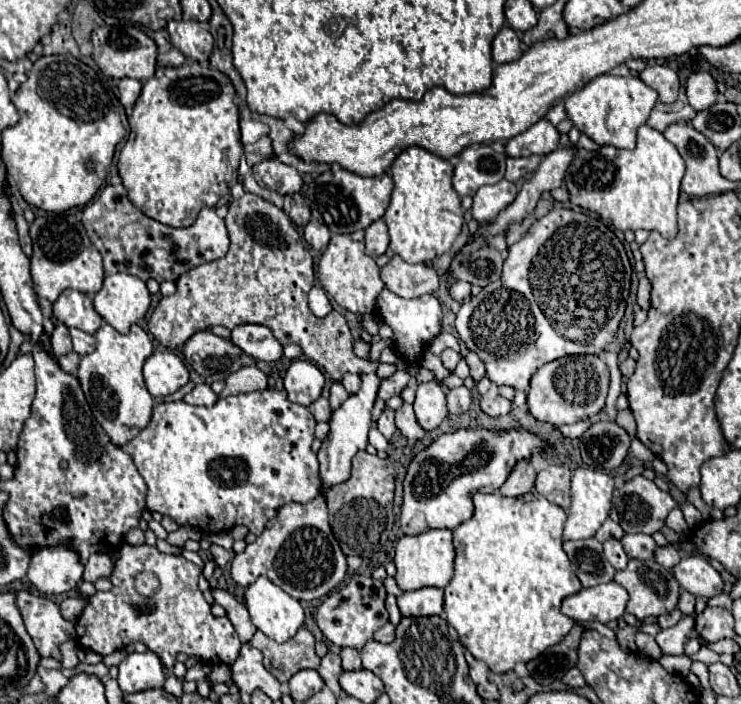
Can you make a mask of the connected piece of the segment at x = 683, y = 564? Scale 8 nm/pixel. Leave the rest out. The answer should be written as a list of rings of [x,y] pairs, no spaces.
[[[698,555],[682,557],[680,563],[674,565],[672,573],[674,573],[678,585],[696,597],[700,597],[700,595],[714,597],[724,587],[720,573],[706,559],[698,557]]]

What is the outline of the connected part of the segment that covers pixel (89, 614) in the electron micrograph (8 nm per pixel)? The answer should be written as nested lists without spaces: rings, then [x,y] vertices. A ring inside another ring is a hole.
[[[124,545],[120,553],[120,559],[114,563],[114,573],[110,575],[110,591],[96,591],[90,597],[78,593],[86,599],[84,611],[76,621],[76,643],[82,649],[90,649],[104,657],[122,647],[144,643],[162,659],[166,667],[176,663],[178,653],[186,653],[208,663],[222,661],[232,665],[236,661],[240,653],[240,639],[228,617],[216,619],[210,613],[210,605],[198,589],[198,565],[180,555],[160,553],[150,545]],[[138,573],[154,573],[158,577],[160,587],[152,597],[142,597],[134,589],[134,579]]]

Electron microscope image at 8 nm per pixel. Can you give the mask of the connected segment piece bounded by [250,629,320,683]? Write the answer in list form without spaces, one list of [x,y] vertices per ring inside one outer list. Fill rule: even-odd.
[[[300,629],[290,641],[276,643],[262,631],[256,631],[250,645],[264,653],[264,667],[280,681],[286,683],[302,669],[318,669],[320,657],[314,651],[314,637],[308,629]]]

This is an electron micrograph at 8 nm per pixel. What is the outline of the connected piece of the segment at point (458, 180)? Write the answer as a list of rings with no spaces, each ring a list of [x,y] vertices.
[[[472,145],[472,147],[466,147],[460,153],[460,161],[454,167],[452,185],[454,185],[454,189],[456,189],[456,193],[460,197],[474,195],[480,187],[502,181],[504,179],[504,171],[506,171],[506,155],[504,153],[496,153],[490,145]]]

